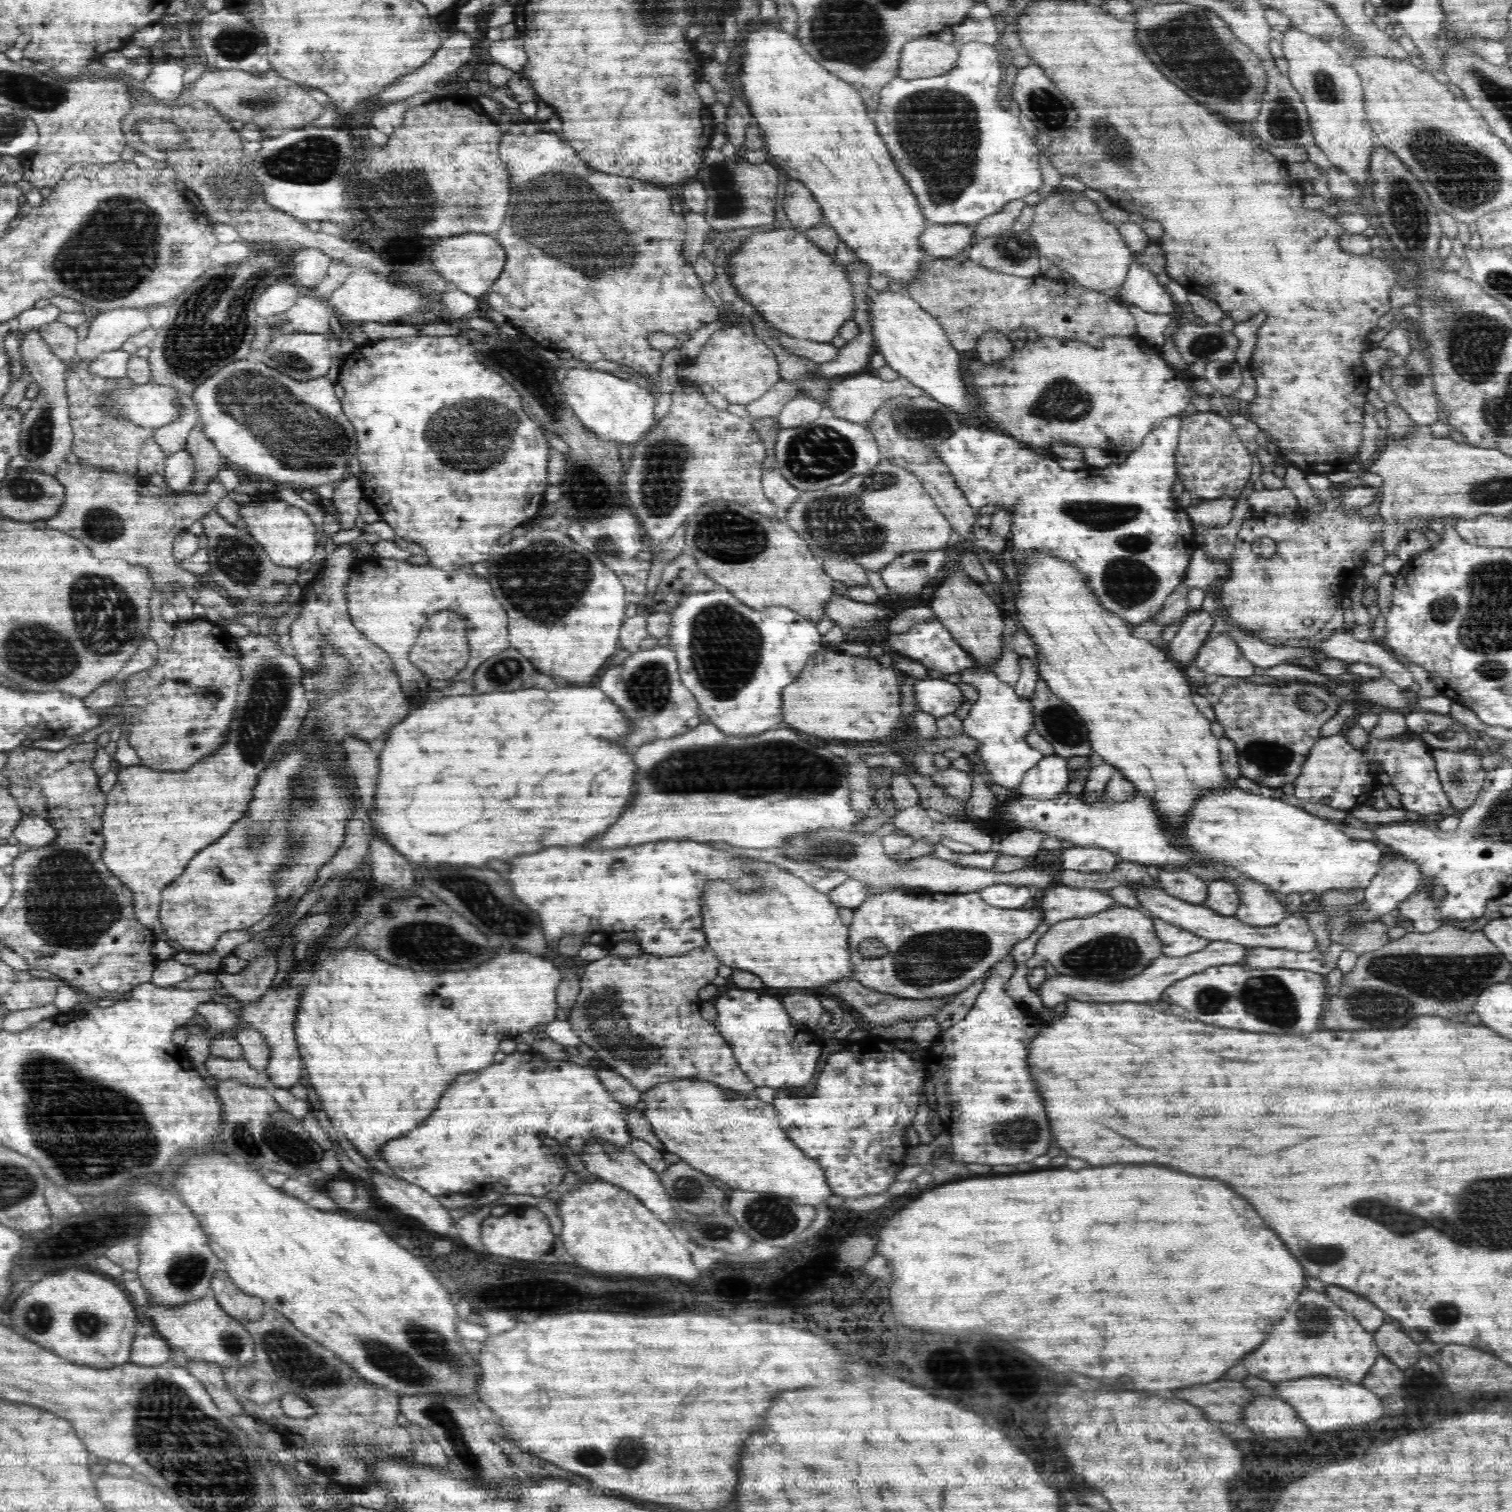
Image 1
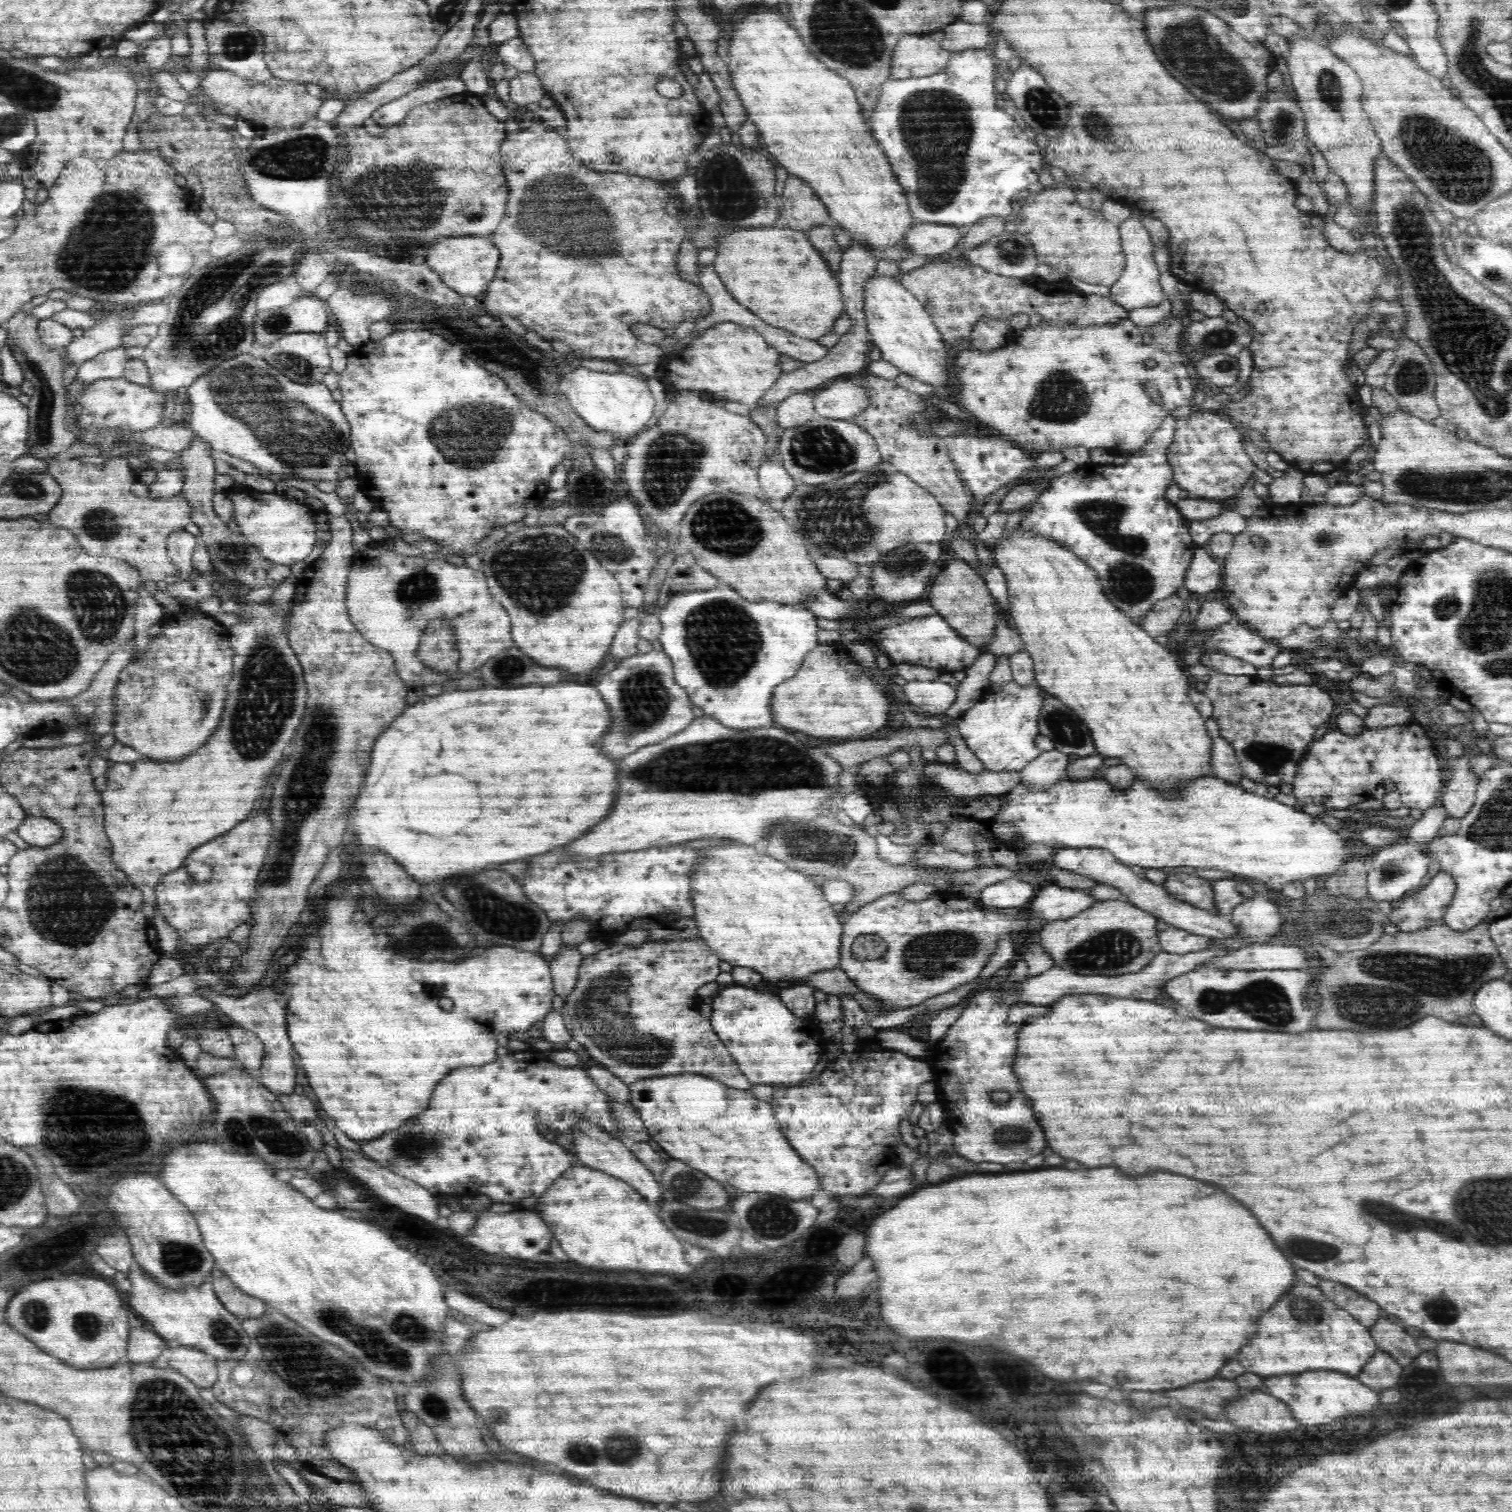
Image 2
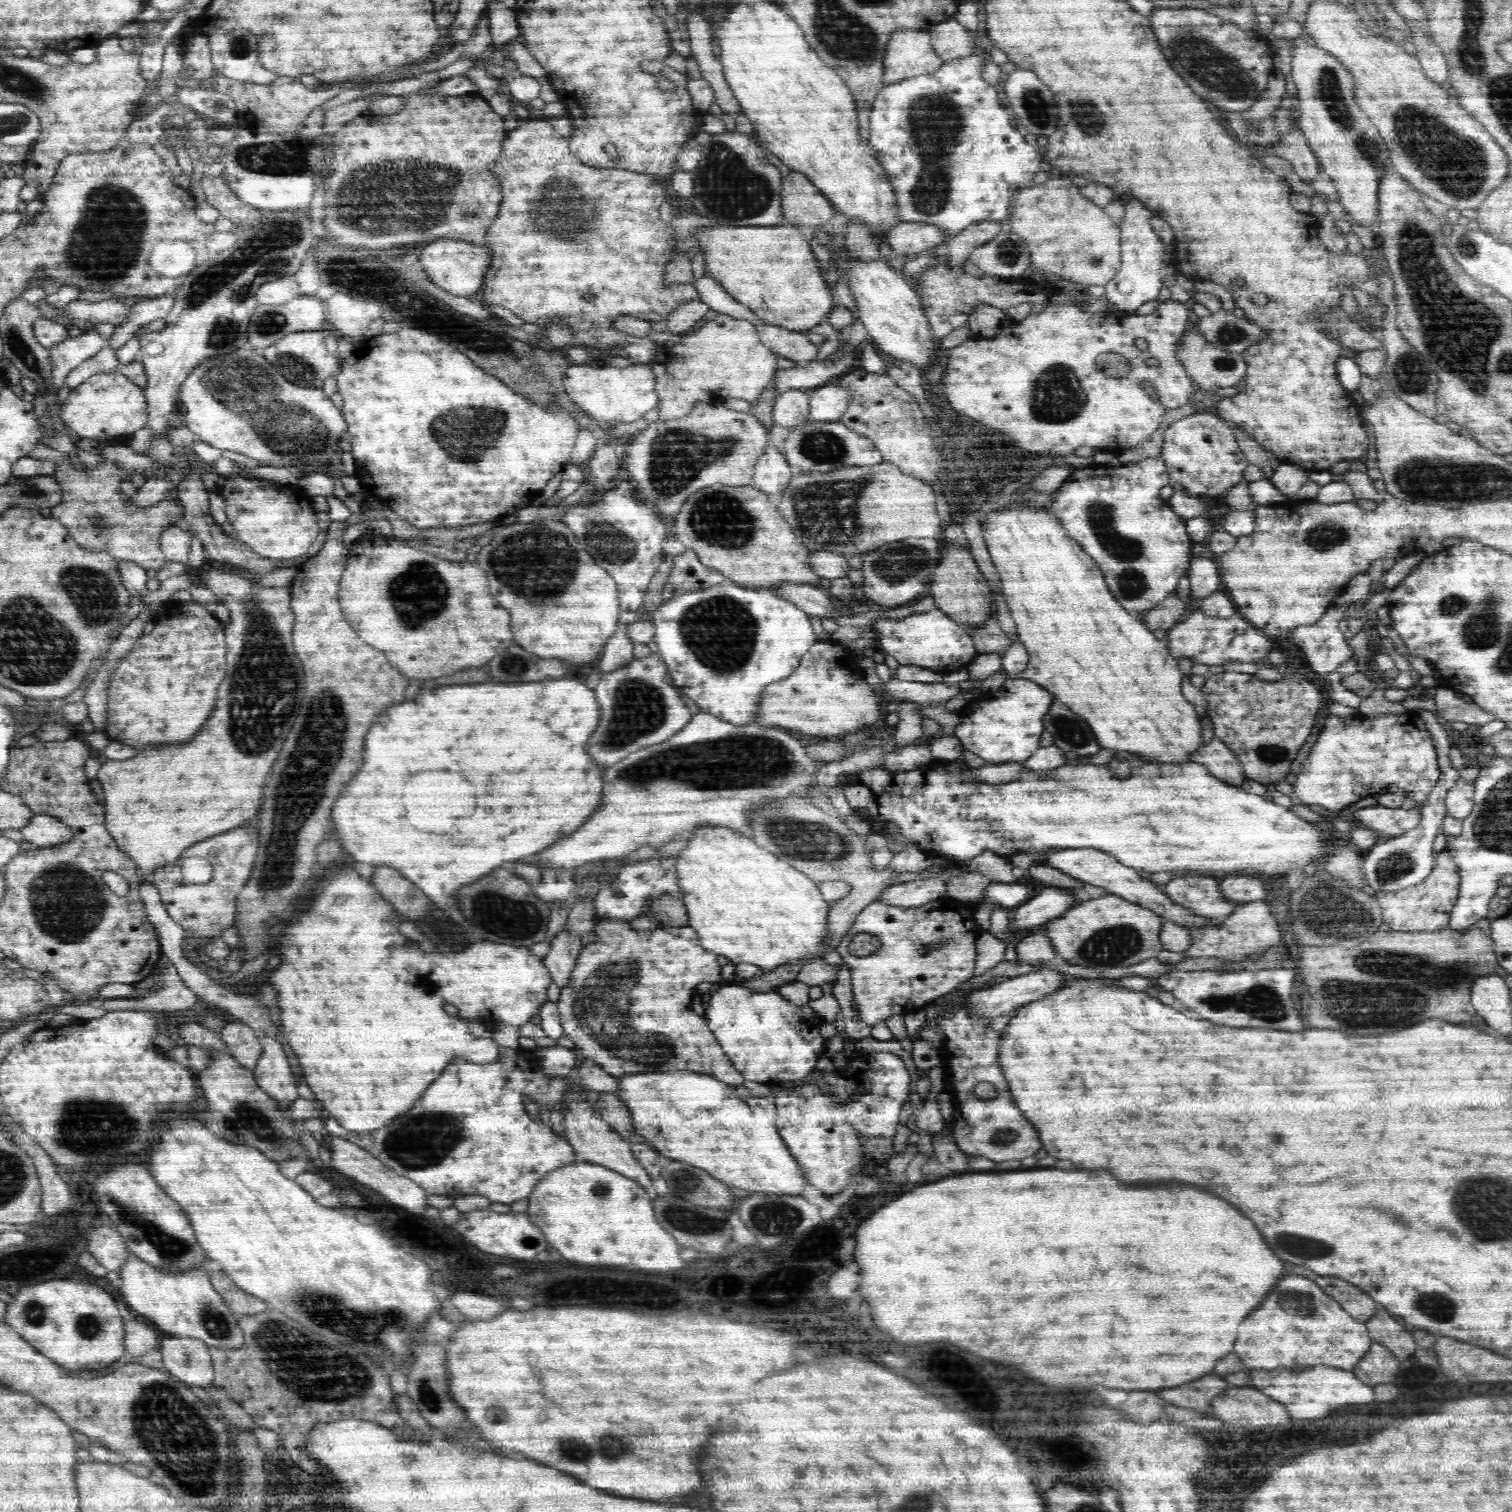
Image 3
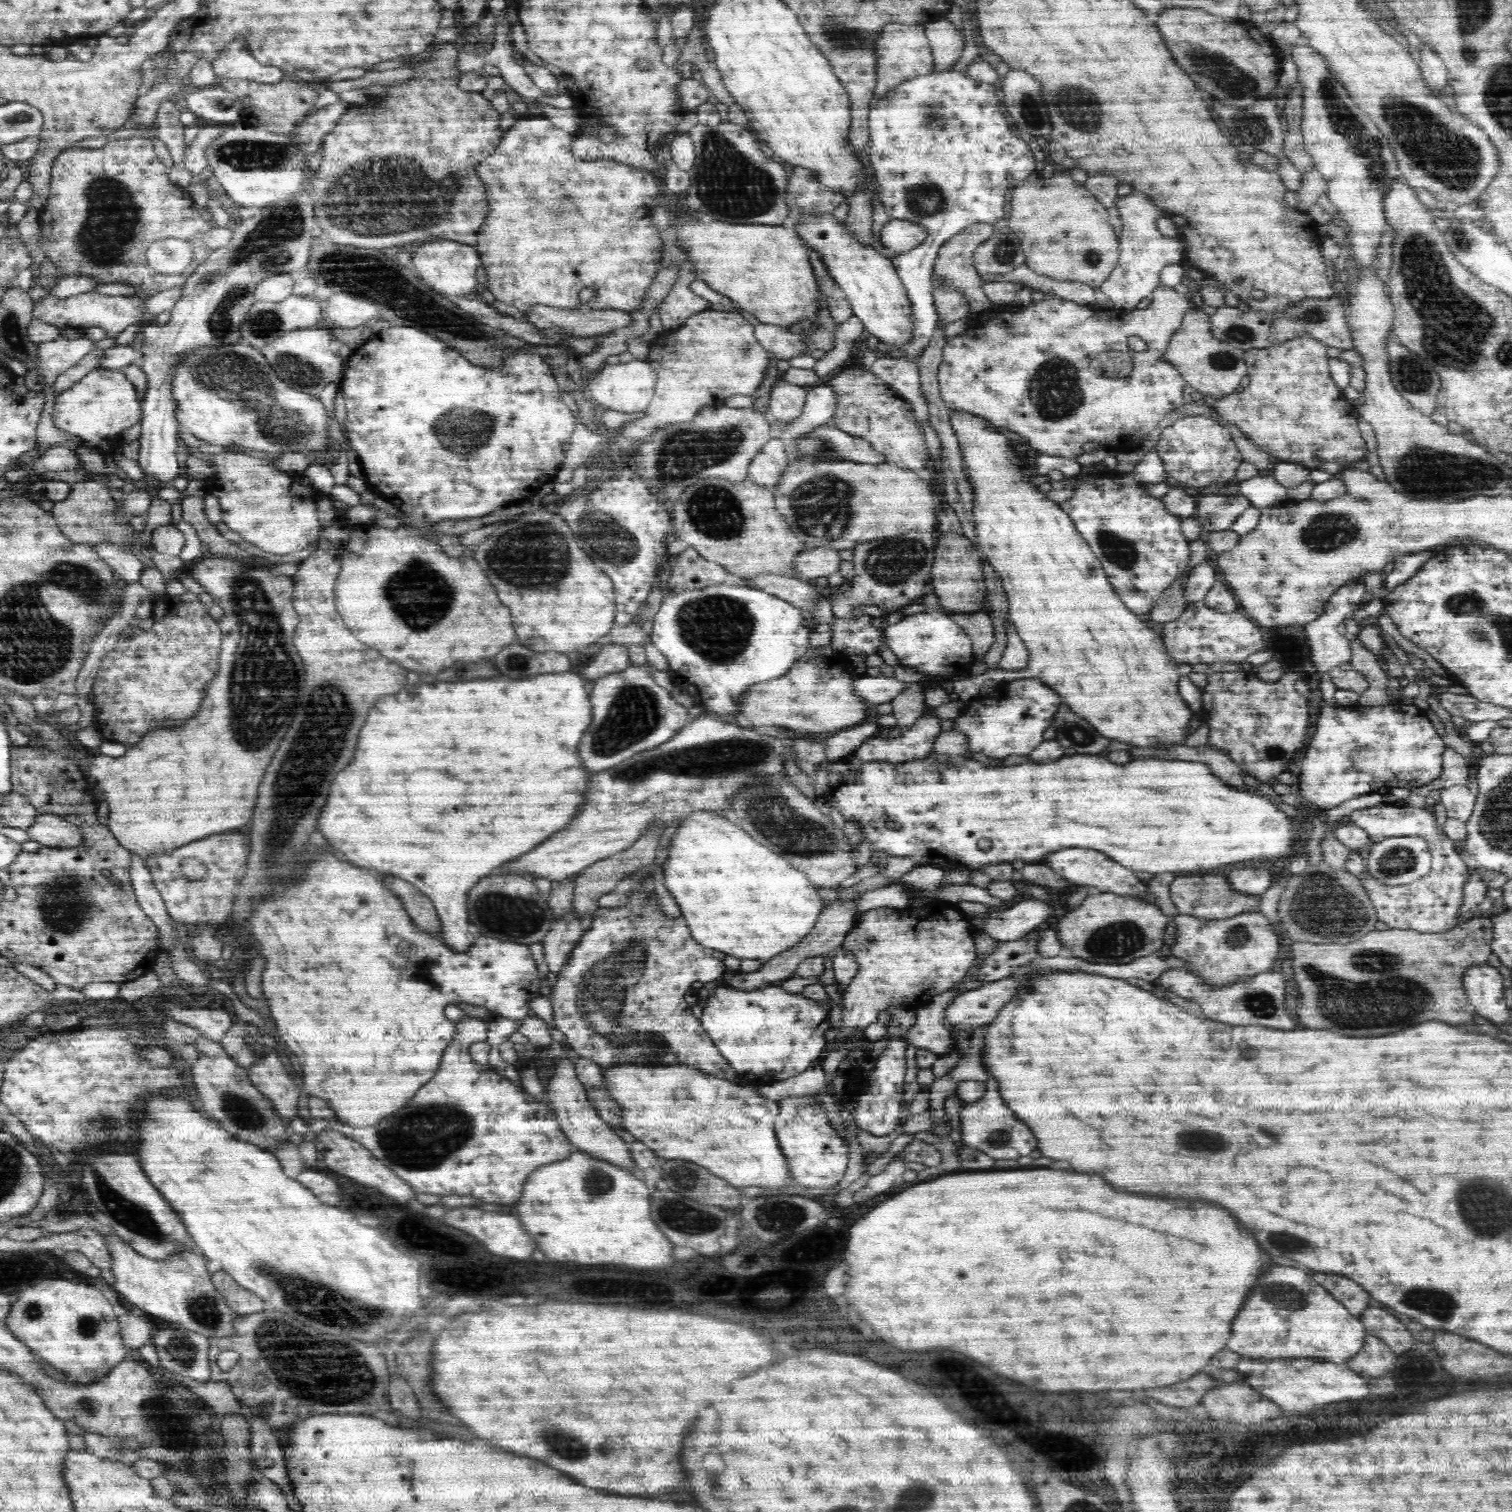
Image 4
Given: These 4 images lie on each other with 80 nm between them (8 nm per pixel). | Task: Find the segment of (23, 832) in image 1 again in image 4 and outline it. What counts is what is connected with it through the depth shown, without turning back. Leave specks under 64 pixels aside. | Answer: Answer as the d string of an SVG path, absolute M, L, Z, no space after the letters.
M55 814L38 815L33 826L25 831L30 841L36 841L44 848L77 848L78 845L84 845L86 842L82 828Z

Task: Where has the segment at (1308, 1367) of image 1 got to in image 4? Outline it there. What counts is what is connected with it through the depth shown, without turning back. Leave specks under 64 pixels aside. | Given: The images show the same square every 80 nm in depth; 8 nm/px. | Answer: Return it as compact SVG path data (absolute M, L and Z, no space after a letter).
M1274 1266L1262 1278L1260 1286L1252 1292L1246 1306L1234 1320L1234 1336L1228 1348L1244 1358L1266 1358L1266 1362L1270 1358L1322 1358L1322 1361L1345 1364L1358 1354L1366 1334L1360 1318L1354 1317L1328 1290L1320 1286L1309 1271L1301 1266Z

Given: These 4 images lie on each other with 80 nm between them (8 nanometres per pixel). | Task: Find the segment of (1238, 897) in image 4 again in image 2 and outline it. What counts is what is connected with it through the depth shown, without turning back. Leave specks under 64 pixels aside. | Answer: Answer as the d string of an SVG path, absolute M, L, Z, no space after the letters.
M1167 872L1163 887L1180 902L1200 910L1220 913L1214 903L1213 883L1187 873Z

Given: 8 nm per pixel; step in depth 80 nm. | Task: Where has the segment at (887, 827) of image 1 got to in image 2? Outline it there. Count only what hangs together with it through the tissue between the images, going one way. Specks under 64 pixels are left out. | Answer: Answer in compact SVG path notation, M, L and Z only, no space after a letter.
M820 814L820 816L816 816L816 820L810 820L810 822L807 820L800 820L800 822L782 820L782 822L774 825L778 826L778 828L769 831L770 838L768 838L768 842L766 842L770 856L786 862L792 869L798 870L798 872L806 876L816 875L823 876L823 878L825 877L827 879L840 879L854 886L854 898L852 902L845 904L844 911L838 914L838 919L842 924L851 914L854 914L858 908L862 908L862 906L866 906L866 904L870 904L870 902L875 902L878 898L882 898L882 895L895 892L900 893L902 888L906 888L906 886L910 886L910 884L918 884L918 882L935 884L940 891L947 891L948 888L950 888L949 881L946 881L944 877L938 877L938 875L932 873L936 872L936 870L938 870L938 872L946 872L946 869L922 867L922 865L918 865L918 863L914 863L914 861L905 865L890 864L886 862L886 860L882 860L880 855L878 855L878 845L876 845L877 841L873 831L868 832L858 826L846 826L832 816Z

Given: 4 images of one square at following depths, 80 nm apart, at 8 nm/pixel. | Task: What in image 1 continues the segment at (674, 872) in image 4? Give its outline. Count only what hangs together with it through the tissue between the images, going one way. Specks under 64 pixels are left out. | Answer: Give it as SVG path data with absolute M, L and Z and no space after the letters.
M750 860L752 866L756 868L756 872L760 874L760 878L766 880L766 888L762 888L762 892L756 892L756 894L738 894L730 888L730 884L726 882L720 882L720 884L714 884L710 886L706 892L704 892L704 930L706 930L706 938L708 938L708 944L710 948L714 950L716 958L730 966L730 968L740 968L740 970L750 970L754 972L756 976L760 976L762 982L770 988L800 988L806 991L814 992L816 994L825 993L824 988L832 982L838 982L842 978L851 978L855 980L854 976L851 976L851 964L849 960L849 952L847 952L847 935L848 928L842 923L840 916L838 915L838 907L834 906L831 899L826 893L816 890L813 886L808 885L805 881L802 881L799 877L794 874L788 874L784 870L780 870L778 866L774 864L766 864L762 860Z

